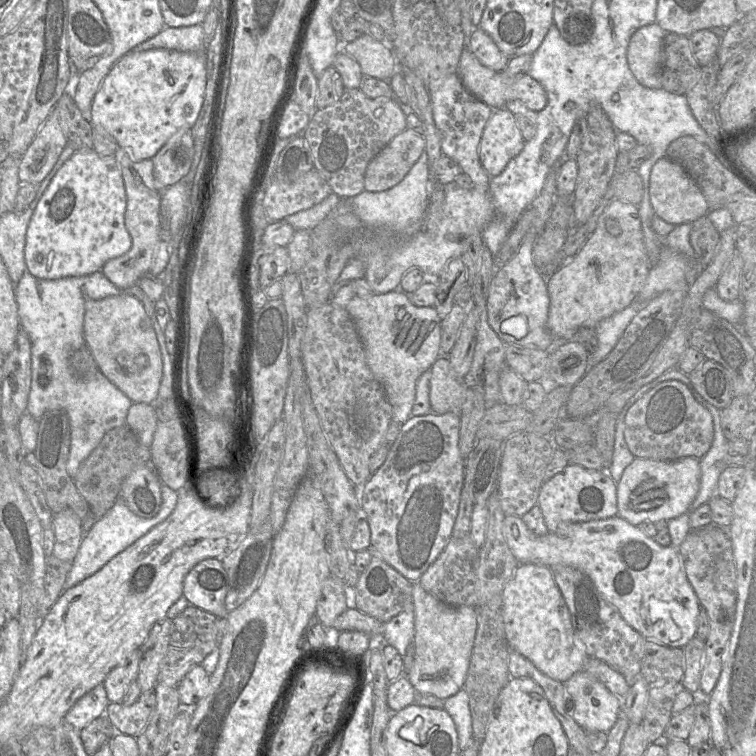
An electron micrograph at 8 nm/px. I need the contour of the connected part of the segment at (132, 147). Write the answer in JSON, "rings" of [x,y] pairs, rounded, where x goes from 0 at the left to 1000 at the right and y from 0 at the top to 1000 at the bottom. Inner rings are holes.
{"rings":[[[224,65],[173,67],[152,83],[138,103],[120,140],[122,167],[134,167],[151,181],[156,193],[172,202],[176,213],[201,210],[238,171],[253,171],[266,147],[274,110],[270,70]]]}

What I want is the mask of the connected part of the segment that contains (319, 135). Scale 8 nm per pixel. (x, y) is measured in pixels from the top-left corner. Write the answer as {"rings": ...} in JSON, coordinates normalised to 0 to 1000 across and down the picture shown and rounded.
{"rings":[[[475,116],[456,118],[440,138],[418,146],[401,175],[421,225],[451,263],[481,253],[483,226],[488,214],[528,176],[538,169],[540,144],[524,130],[489,130]]]}

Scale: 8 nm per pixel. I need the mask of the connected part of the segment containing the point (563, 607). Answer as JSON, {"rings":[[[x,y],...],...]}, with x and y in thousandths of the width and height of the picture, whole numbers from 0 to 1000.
{"rings":[[[688,745],[663,787],[668,840],[676,860],[692,866],[716,889],[743,903],[772,885],[780,868],[759,837],[753,806],[728,750]]]}

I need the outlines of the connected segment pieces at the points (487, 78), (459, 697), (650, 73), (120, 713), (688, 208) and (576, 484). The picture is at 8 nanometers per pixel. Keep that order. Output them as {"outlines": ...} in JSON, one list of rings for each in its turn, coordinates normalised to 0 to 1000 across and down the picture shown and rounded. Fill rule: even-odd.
{"outlines":[[[[616,61],[610,71],[606,99],[614,115],[628,128],[652,144],[668,142],[676,132],[689,132],[704,146],[717,146],[725,134],[720,115],[698,97],[676,101],[668,94],[655,94],[635,83],[631,75]]],[[[608,911],[603,918],[587,925],[586,938],[599,951],[604,972],[607,992],[618,989],[619,984],[626,984],[623,944],[620,939],[620,923],[615,911]]],[[[868,29],[847,36],[832,56],[831,86],[843,104],[853,115],[876,116],[876,66],[882,42]]],[[[202,913],[187,917],[183,926],[172,934],[146,929],[138,946],[153,968],[181,976],[193,962],[205,937],[206,921]]],[[[884,206],[869,212],[862,221],[858,258],[866,283],[890,298],[917,295],[938,282],[938,271],[922,242],[899,216]]],[[[753,612],[716,643],[712,668],[726,704],[735,705],[742,690],[778,690],[817,680],[816,639],[798,622],[780,622]]]]}

